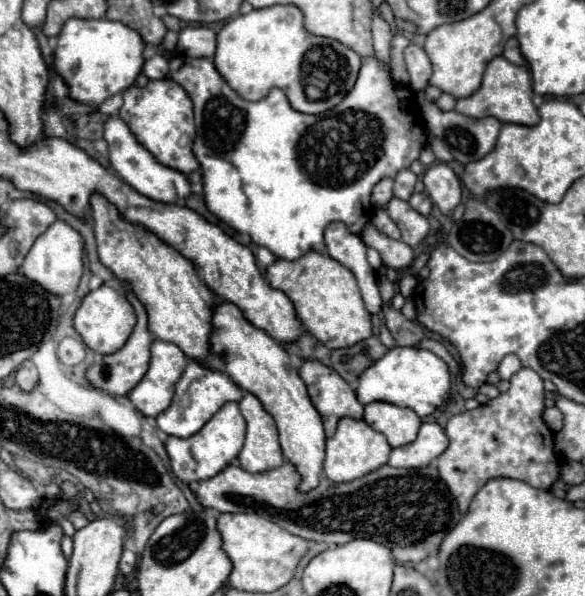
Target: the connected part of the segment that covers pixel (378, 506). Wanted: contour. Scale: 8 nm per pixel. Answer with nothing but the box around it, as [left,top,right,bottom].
[195,463,461,563]

